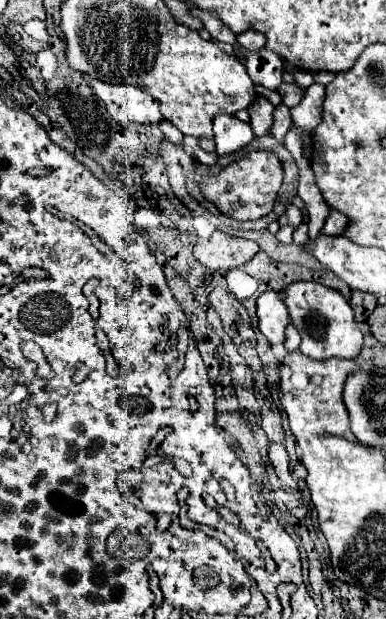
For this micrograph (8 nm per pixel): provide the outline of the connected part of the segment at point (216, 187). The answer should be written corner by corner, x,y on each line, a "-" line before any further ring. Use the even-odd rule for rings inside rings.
249,152
241,160
227,166
221,174
211,176
201,182
201,190
207,200
211,200
225,216
231,216
239,222
257,220
271,212
271,204
283,182
281,162
271,152

